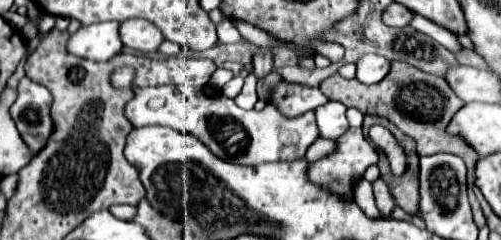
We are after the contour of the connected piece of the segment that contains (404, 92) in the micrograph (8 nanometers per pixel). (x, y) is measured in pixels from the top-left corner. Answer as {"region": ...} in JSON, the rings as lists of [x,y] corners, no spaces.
{"region":[[[391,61],[391,71],[385,75],[383,81],[375,85],[361,85],[357,79],[343,79],[341,75],[331,75],[325,81],[321,81],[319,89],[325,93],[327,99],[341,101],[343,105],[355,107],[365,115],[373,113],[379,117],[387,117],[405,135],[415,139],[417,155],[433,155],[441,151],[459,155],[465,161],[469,175],[473,177],[475,159],[479,157],[461,139],[453,139],[451,135],[445,133],[451,115],[455,115],[455,111],[463,107],[463,101],[451,91],[451,87],[447,87],[447,81],[443,77],[419,71],[417,67],[403,61]]]}

